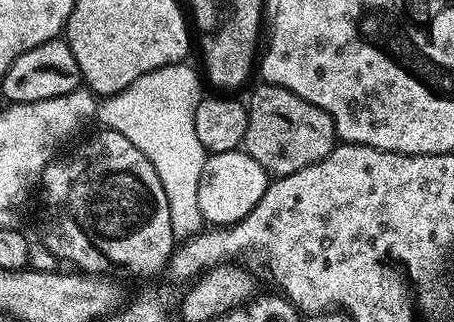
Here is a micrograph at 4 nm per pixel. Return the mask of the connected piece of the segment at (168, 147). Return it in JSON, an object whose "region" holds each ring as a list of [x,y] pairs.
{"region":[[[181,62],[178,64],[168,64],[164,68],[154,70],[150,74],[142,74],[142,78],[138,78],[134,82],[130,82],[130,86],[126,86],[126,90],[122,90],[113,96],[105,96],[98,104],[98,120],[101,120],[103,127],[110,132],[122,134],[122,138],[130,138],[130,142],[134,142],[134,146],[138,146],[138,150],[142,150],[142,154],[146,154],[146,158],[150,158],[150,166],[154,166],[154,170],[158,174],[158,182],[162,182],[162,190],[166,190],[166,202],[170,206],[170,230],[172,231],[173,241],[188,240],[195,241],[202,232],[205,231],[206,223],[202,216],[202,211],[198,208],[198,182],[201,181],[201,173],[203,162],[206,157],[202,142],[198,142],[198,133],[194,131],[194,114],[198,110],[202,93],[200,93],[200,80],[202,84],[202,76],[199,71],[196,72],[191,68],[191,63]]]}

